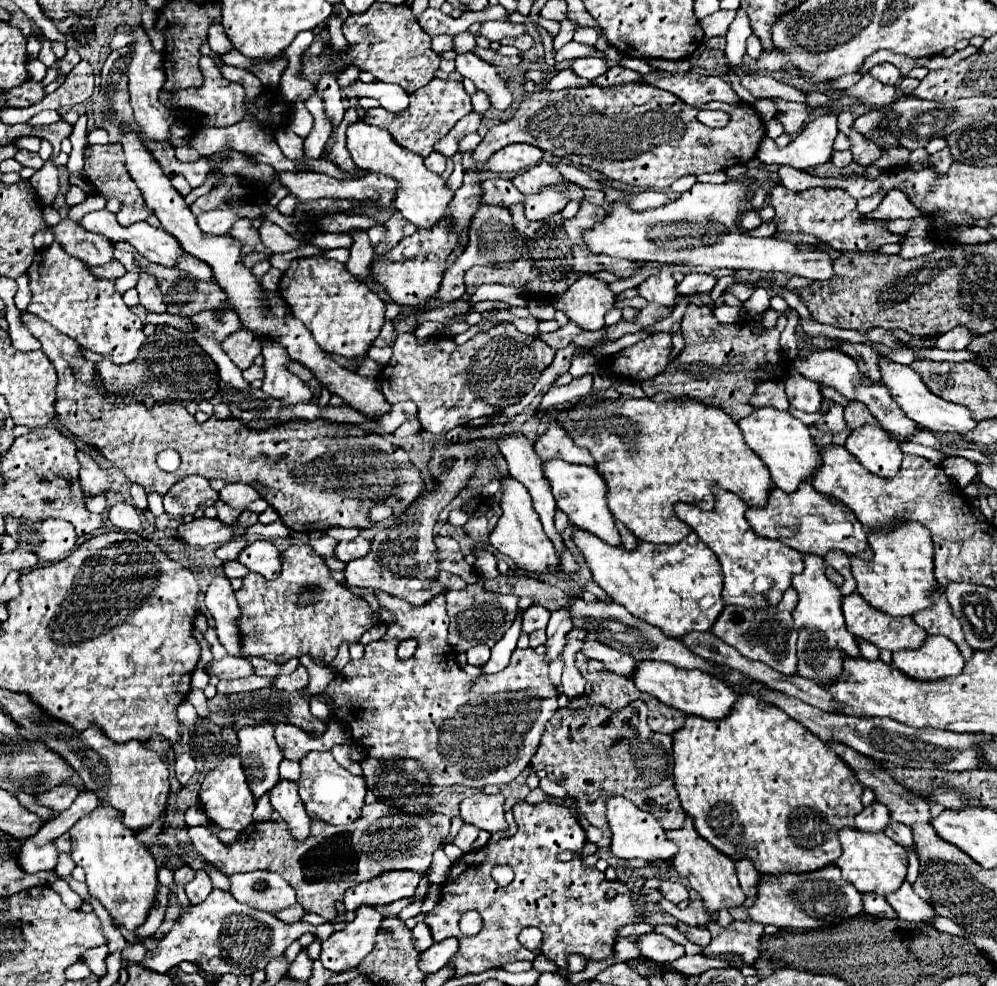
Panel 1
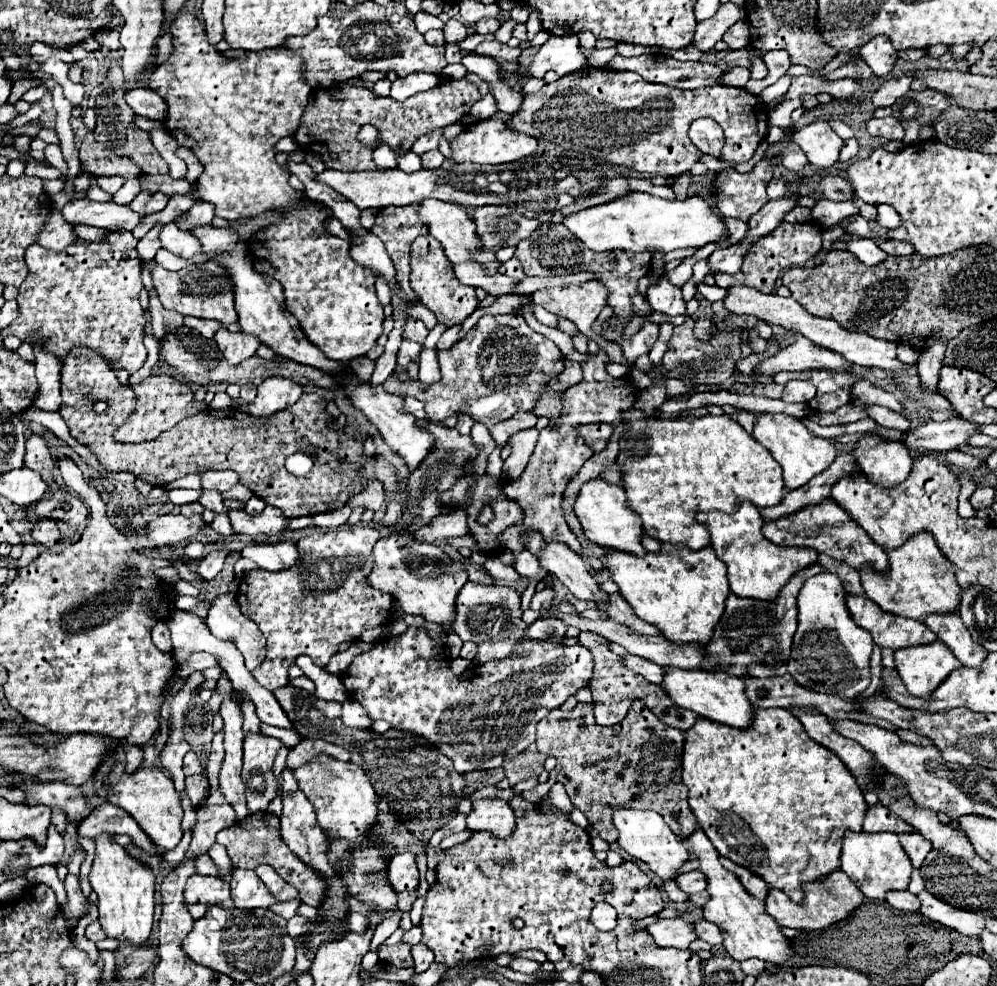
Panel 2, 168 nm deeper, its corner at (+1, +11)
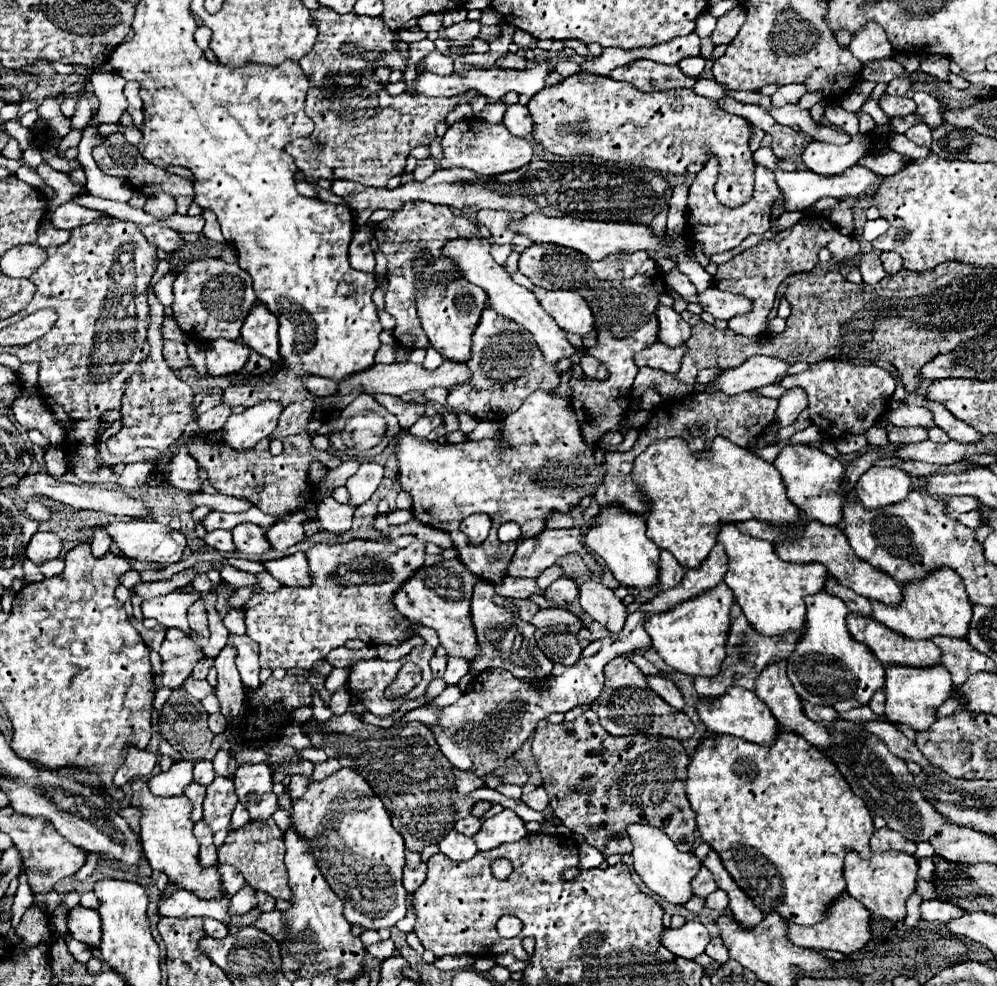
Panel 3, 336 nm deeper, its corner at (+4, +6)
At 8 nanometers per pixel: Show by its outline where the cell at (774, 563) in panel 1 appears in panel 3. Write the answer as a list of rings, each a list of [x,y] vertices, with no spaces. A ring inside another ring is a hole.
[[[735,524],[721,526],[717,540],[725,544],[725,552],[729,556],[729,570],[725,576],[725,584],[733,590],[733,596],[735,596],[737,604],[741,606],[749,624],[763,636],[785,636],[787,632],[793,632],[799,638],[803,634],[803,628],[805,628],[805,612],[807,612],[803,598],[817,594],[825,588],[827,568],[823,568],[821,564],[789,564],[789,562],[783,562],[775,554],[773,544],[763,542],[763,540],[753,540],[751,536],[741,534]]]

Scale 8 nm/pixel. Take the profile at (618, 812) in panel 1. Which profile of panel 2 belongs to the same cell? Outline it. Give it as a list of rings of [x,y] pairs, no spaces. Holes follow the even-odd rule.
[[[618,807],[614,811],[614,825],[618,829],[618,845],[620,845],[620,849],[626,851],[630,857],[648,863],[650,869],[664,881],[674,879],[678,867],[688,859],[688,849],[684,847],[684,843],[680,843],[680,839],[666,825],[662,815],[656,813],[656,811]]]

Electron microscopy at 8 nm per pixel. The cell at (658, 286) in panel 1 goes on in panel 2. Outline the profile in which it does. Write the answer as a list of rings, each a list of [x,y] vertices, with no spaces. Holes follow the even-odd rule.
[[[662,275],[654,285],[648,287],[646,299],[650,307],[658,313],[664,313],[664,315],[684,315],[686,313],[686,303],[682,299],[680,287],[672,285],[666,275]]]

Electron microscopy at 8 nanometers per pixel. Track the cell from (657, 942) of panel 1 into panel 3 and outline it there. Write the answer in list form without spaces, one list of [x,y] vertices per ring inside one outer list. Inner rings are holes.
[[[685,922],[681,928],[665,928],[661,942],[673,954],[693,960],[705,952],[705,946],[711,942],[709,930],[701,922]]]

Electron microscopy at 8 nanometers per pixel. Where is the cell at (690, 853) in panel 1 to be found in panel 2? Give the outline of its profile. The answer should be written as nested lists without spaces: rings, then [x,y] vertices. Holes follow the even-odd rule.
[[[696,829],[686,837],[688,847],[692,849],[692,853],[696,855],[698,863],[700,863],[700,871],[706,875],[708,887],[706,891],[710,893],[710,901],[702,907],[702,917],[714,925],[720,927],[722,931],[722,945],[726,947],[726,951],[730,953],[732,959],[736,961],[744,961],[750,957],[762,959],[762,961],[770,961],[770,963],[784,963],[790,955],[790,943],[788,939],[780,933],[776,919],[772,919],[766,911],[764,911],[764,901],[754,899],[744,885],[740,883],[740,879],[736,879],[736,875],[732,875],[732,871],[726,871],[720,863],[720,855],[718,851],[712,847],[710,839],[706,839],[704,831]]]

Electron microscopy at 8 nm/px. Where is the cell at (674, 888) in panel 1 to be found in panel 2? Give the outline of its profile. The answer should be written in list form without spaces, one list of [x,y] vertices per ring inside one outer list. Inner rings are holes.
[[[700,871],[682,873],[682,875],[676,877],[676,883],[678,883],[678,887],[680,887],[684,893],[688,893],[688,895],[706,889],[706,879],[704,879],[704,875],[702,875]]]

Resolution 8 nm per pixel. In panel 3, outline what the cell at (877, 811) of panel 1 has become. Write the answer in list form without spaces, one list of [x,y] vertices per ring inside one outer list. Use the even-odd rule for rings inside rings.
[[[881,828],[871,838],[871,850],[873,852],[895,850],[895,852],[905,852],[905,854],[915,854],[917,846],[913,842],[905,840],[899,832],[893,832],[891,828]]]

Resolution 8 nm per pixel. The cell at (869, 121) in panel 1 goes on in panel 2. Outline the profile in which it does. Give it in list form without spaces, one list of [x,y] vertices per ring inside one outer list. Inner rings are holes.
[[[902,75],[902,77],[894,77],[894,79],[884,81],[876,89],[876,93],[872,95],[872,105],[874,107],[894,105],[896,99],[900,99],[902,95],[906,95],[906,91],[910,89],[910,83],[912,83],[912,77],[910,75]]]

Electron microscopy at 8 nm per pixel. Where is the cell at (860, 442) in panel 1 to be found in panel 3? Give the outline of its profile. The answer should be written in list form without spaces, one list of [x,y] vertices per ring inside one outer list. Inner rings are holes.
[[[873,466],[857,480],[855,492],[867,510],[897,504],[911,492],[911,476],[893,466]]]

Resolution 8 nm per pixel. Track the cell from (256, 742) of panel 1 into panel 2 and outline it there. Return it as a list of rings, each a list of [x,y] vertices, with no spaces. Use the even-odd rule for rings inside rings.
[[[248,733],[244,739],[244,767],[242,779],[246,781],[248,811],[266,811],[268,803],[276,797],[276,777],[272,775],[272,763],[282,747],[280,739]]]

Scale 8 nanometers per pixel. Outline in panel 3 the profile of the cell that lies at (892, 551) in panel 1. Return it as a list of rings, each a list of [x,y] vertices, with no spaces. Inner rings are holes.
[[[933,570],[921,582],[913,582],[903,586],[903,600],[897,606],[873,604],[873,618],[893,632],[911,638],[911,640],[929,640],[933,636],[951,636],[951,638],[965,638],[969,634],[973,610],[969,596],[965,592],[963,580],[953,570]]]

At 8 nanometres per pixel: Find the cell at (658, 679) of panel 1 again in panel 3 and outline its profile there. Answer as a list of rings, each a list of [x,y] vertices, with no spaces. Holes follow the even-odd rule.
[[[729,688],[729,692],[725,692],[725,696],[721,696],[721,700],[717,700],[717,704],[699,700],[697,712],[709,730],[715,730],[719,734],[729,734],[735,738],[743,738],[747,742],[773,744],[779,734],[779,722],[775,720],[775,716],[767,708],[767,704],[753,690]]]

